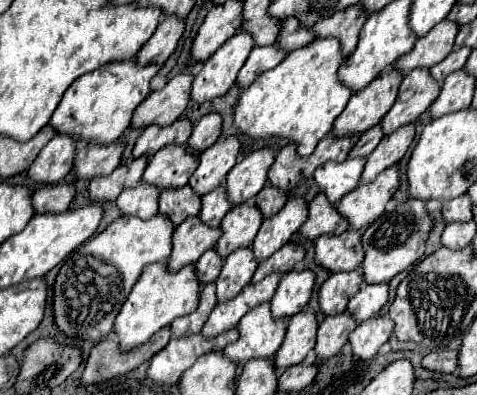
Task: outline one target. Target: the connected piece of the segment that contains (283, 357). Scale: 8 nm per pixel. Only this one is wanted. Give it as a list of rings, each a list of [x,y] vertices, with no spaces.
[[[312,310],[294,314],[288,320],[284,342],[274,354],[274,366],[278,372],[284,372],[284,368],[300,364],[306,358],[306,354],[314,348],[316,330],[318,330],[318,320]]]

